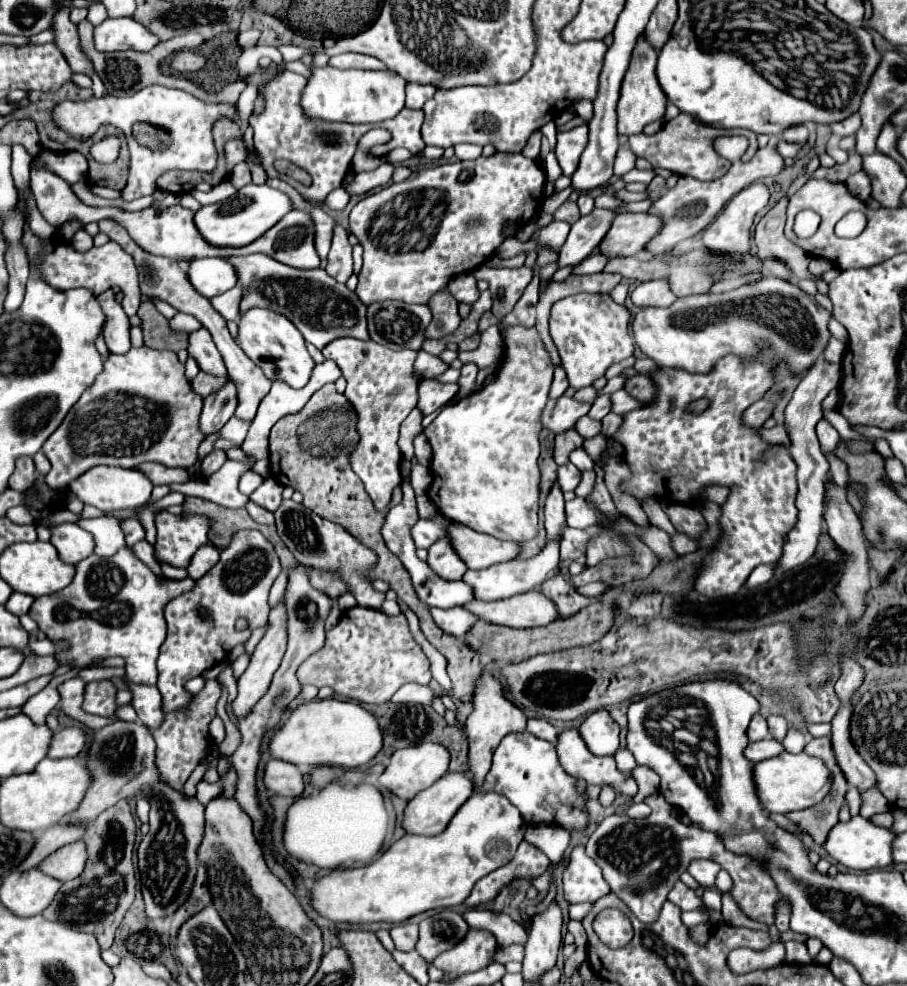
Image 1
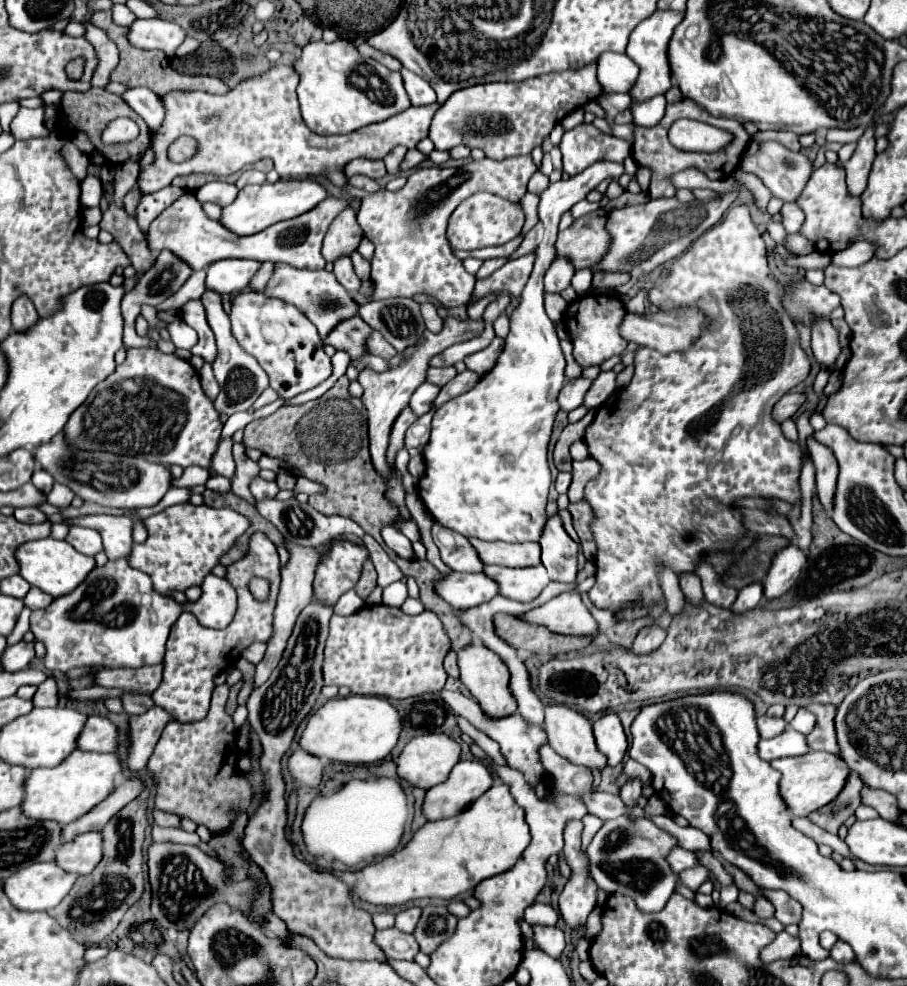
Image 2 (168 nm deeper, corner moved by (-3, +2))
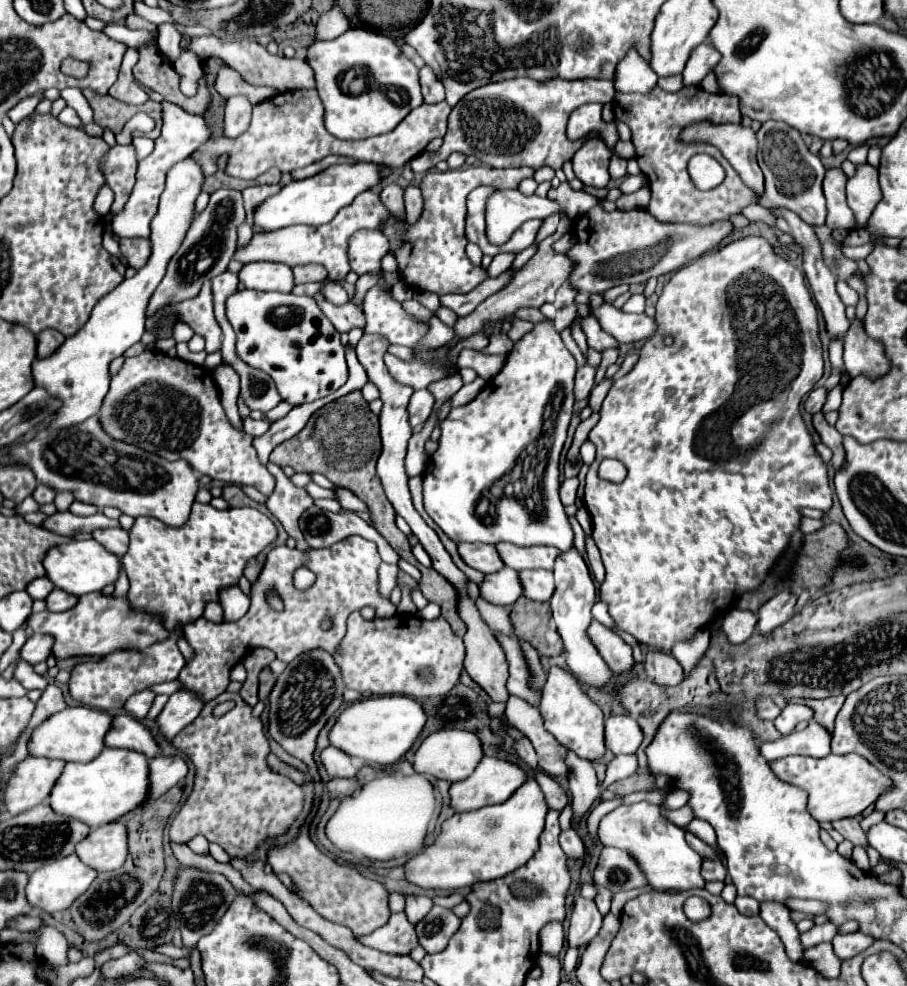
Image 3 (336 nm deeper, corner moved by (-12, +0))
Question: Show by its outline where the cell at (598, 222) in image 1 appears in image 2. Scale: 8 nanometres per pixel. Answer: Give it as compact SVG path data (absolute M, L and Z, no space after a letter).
M554 261L544 275L546 293L560 293L568 289L572 275L574 275L574 267L570 265L570 261Z

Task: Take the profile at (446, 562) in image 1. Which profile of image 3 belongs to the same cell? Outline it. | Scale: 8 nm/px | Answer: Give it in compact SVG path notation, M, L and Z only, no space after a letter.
M459 543L457 551L461 555L461 559L481 571L481 573L497 573L501 571L505 565L495 549L495 545L485 545L485 543Z

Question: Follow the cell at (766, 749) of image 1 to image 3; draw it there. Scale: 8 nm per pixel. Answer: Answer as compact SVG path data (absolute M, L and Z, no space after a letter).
M811 721L807 729L803 731L793 731L777 741L771 743L761 743L761 755L767 761L775 761L787 755L809 755L809 757L825 757L831 753L829 749L831 735L819 727L819 723Z

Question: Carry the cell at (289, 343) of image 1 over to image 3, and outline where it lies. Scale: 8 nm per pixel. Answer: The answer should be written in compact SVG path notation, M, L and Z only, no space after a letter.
M239 289L227 299L227 319L237 333L239 357L271 375L287 403L303 405L323 399L347 381L345 347L313 297Z

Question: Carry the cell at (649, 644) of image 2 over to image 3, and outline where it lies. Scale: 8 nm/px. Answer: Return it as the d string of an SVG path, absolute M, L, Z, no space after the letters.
M649 651L645 655L645 673L651 681L663 685L675 685L683 679L683 667L671 653Z

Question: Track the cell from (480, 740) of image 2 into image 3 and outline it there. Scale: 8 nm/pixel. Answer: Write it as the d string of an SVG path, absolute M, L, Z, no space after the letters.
M529 777L505 803L488 805L471 813L455 813L443 823L437 839L403 865L403 879L433 891L457 891L481 881L505 877L527 863L537 847L547 815L545 797Z

